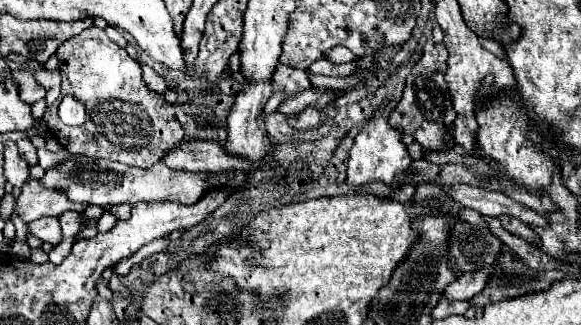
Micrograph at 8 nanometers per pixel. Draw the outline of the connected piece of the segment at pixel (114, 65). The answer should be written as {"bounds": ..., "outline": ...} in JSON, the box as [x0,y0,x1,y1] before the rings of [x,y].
{"bounds":[43,26,185,168],"outline":[[[93,26],[85,30],[81,36],[61,44],[57,52],[61,58],[59,67],[69,86],[67,92],[87,106],[87,120],[81,128],[65,126],[53,106],[43,114],[51,136],[57,138],[67,152],[149,168],[183,142],[185,132],[175,118],[173,106],[161,94],[149,90],[139,64],[129,58],[127,50],[109,40],[101,28]]]}

